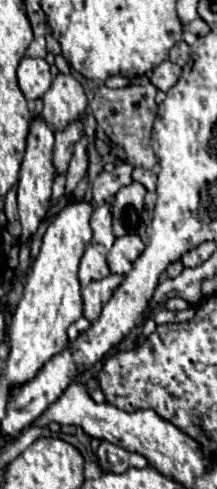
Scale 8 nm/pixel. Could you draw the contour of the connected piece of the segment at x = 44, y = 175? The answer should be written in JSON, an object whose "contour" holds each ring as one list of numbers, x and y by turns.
{"contour":[[32,120,18,182,18,216,22,227,22,239,30,238,36,232,38,224,44,220,50,208,50,190,56,176,56,168,52,168,52,148,54,148,54,132,48,128,44,120]]}

